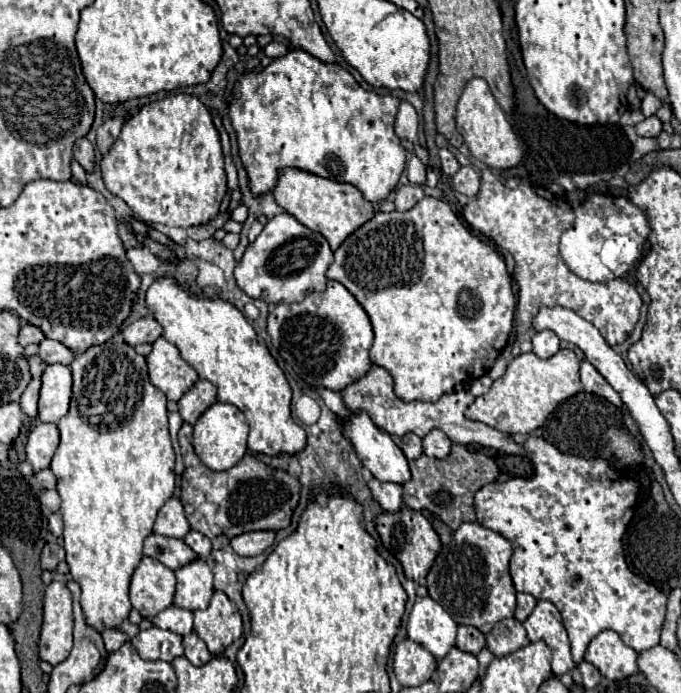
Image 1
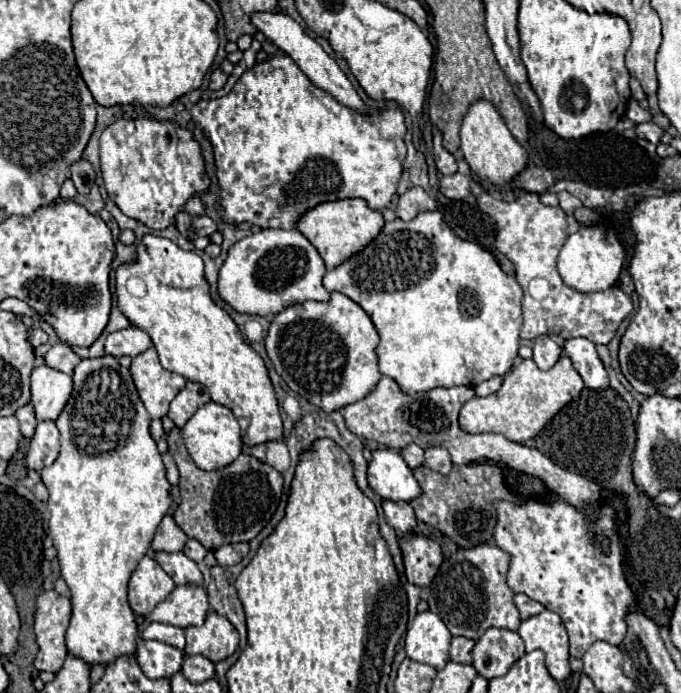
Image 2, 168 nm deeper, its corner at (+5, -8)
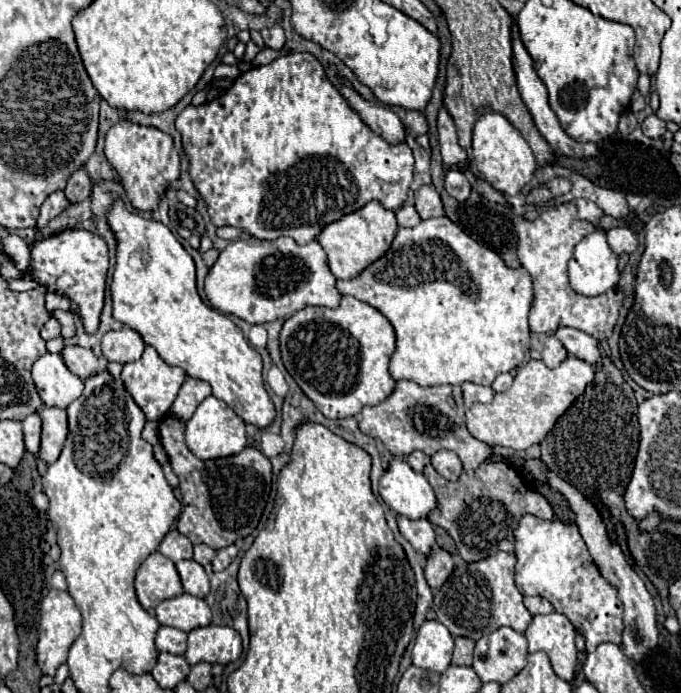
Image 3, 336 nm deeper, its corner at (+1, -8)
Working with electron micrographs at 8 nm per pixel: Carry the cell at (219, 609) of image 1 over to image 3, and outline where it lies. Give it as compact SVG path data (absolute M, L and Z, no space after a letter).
M205 625L189 631L185 659L189 665L207 661L227 665L241 655L241 637L227 625Z

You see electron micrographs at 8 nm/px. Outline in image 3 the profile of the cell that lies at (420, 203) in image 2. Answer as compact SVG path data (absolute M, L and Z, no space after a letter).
M423 185L421 189L415 191L415 209L421 219L431 219L431 217L443 215L443 205L441 205L439 193L435 191L433 185Z

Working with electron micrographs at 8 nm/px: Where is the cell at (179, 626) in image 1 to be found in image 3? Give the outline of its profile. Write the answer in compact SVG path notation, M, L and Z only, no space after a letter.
M161 625L159 631L157 631L157 635L155 635L155 645L157 645L159 651L183 655L185 649L187 649L187 633L179 631L175 627Z

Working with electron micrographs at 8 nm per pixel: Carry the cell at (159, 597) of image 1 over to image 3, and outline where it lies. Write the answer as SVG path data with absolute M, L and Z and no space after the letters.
M157 551L151 553L137 571L135 591L143 609L157 607L157 603L181 595L183 587L173 561Z

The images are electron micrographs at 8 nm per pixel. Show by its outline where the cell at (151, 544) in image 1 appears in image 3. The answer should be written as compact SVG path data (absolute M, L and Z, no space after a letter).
M185 559L185 561L177 561L175 563L183 589L195 597L205 597L209 593L209 577L205 573L205 569L193 561L193 559Z

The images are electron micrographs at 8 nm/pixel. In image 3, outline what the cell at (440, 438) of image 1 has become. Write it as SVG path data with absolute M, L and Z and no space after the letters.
M447 449L437 451L431 457L431 463L437 469L437 473L443 475L445 479L449 479L449 481L455 481L459 477L459 473L461 473L461 461L453 451L447 451Z

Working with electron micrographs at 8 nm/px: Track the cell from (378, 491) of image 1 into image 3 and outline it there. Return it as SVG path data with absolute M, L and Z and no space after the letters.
M397 515L397 525L401 535L415 547L415 551L427 555L435 545L435 533L427 519L409 519L403 515Z

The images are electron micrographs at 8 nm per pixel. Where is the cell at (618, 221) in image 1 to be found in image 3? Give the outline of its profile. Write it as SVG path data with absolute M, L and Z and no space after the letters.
M601 229L583 237L569 261L569 283L579 295L595 297L617 285L619 255L611 251Z

